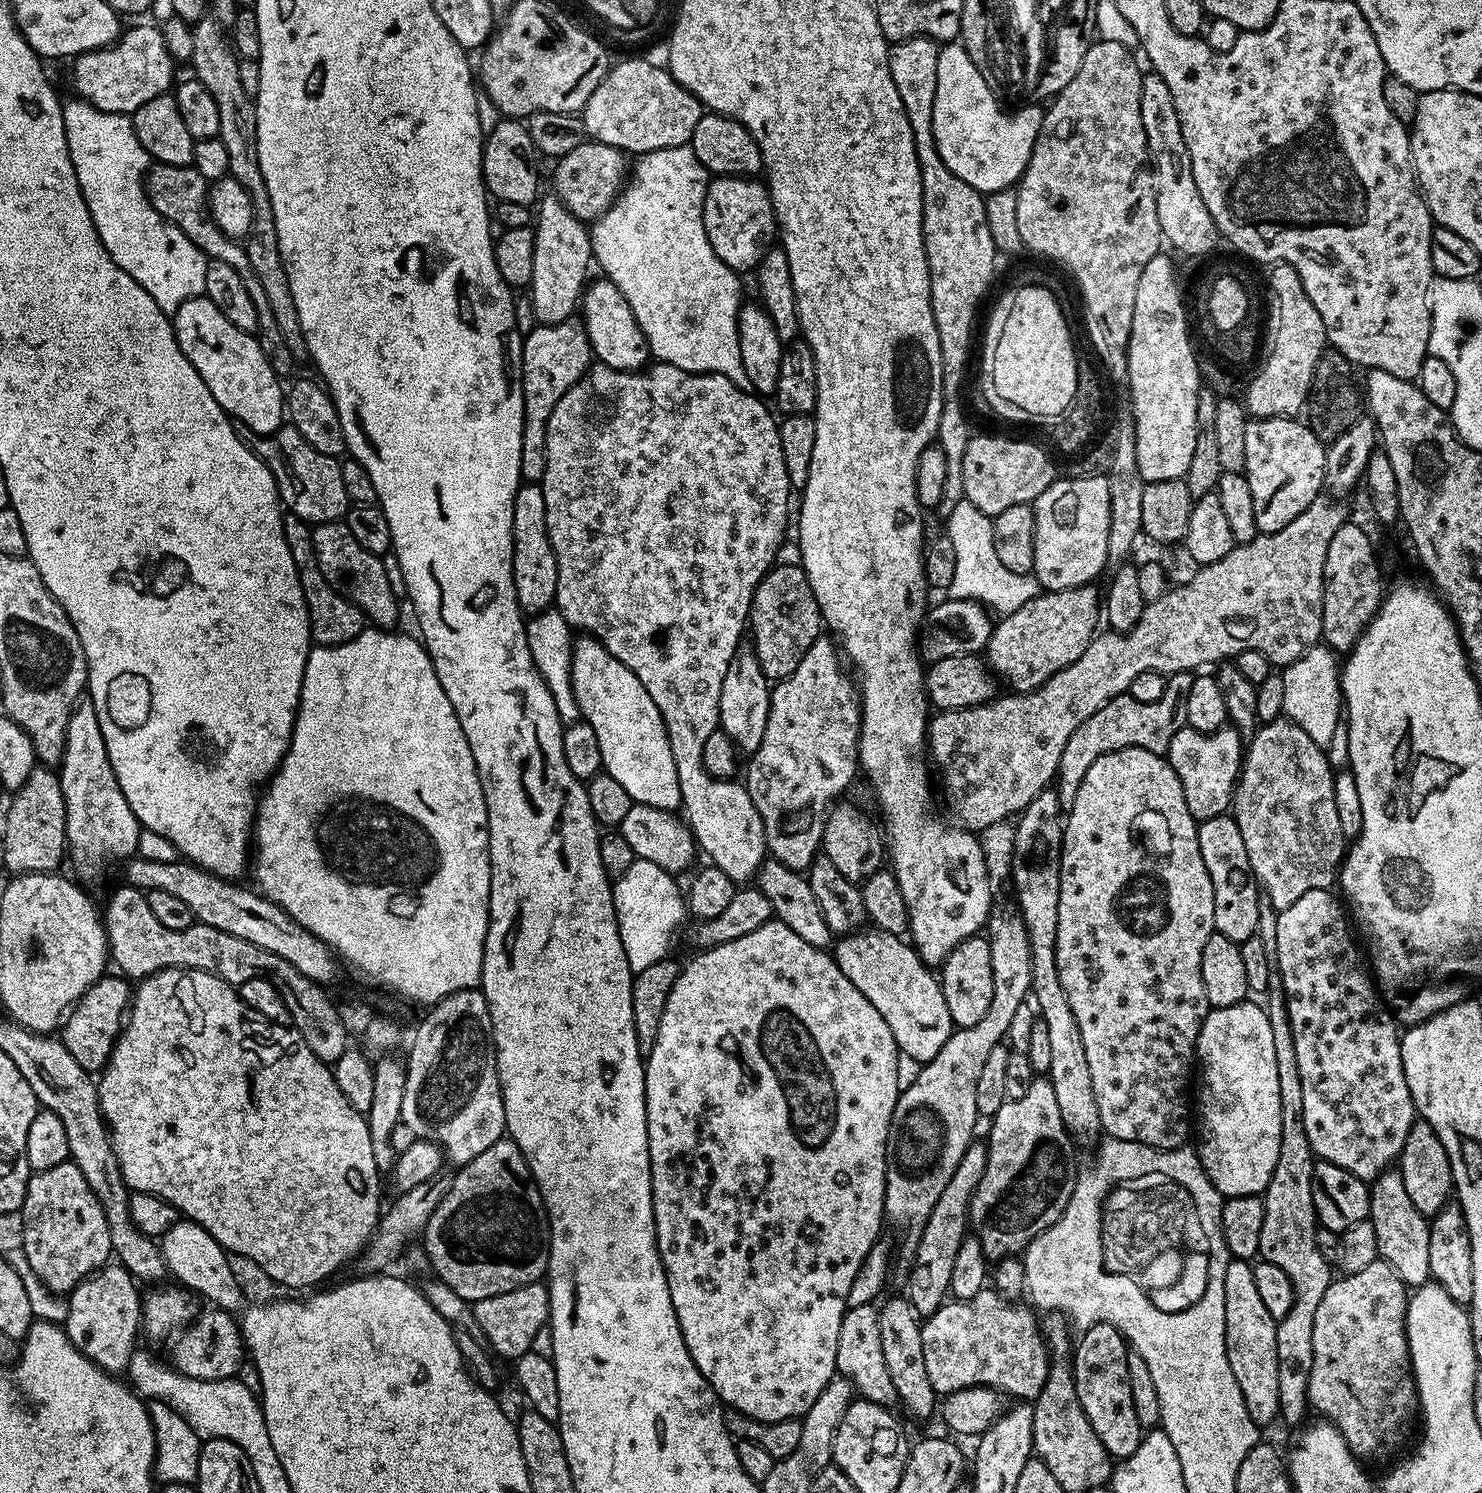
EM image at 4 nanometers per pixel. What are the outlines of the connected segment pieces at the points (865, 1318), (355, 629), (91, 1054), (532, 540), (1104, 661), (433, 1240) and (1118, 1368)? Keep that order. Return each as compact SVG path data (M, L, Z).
M872 1304L854 1306L844 1313L842 1330L838 1330L838 1350L836 1351L836 1370L843 1379L848 1380L853 1389L863 1399L873 1400L875 1404L892 1406L897 1403L894 1382L890 1382L890 1370L886 1370L886 1358L882 1355L882 1334L880 1333L880 1313Z
M288 514L284 518L284 537L286 546L290 546L290 558L294 558L294 566L298 570L298 578L306 598L313 641L317 645L338 646L358 638L358 634L362 634L366 627L365 614L353 600L343 596L333 584L326 582L314 550L312 528L302 518Z
M105 974L93 982L62 1021L62 1039L66 1050L70 1050L78 1066L82 1066L90 1074L99 1073L107 1064L130 1007L129 981L123 975L115 975Z
M536 482L521 483L514 498L512 515L512 577L521 609L528 614L549 611L556 599L556 555L546 526L546 498Z
M1321 494L1316 497L1314 502L1310 502L1310 506L1306 510L1302 510L1302 514L1298 514L1298 518L1294 518L1294 522L1290 522L1290 526L1282 526L1282 530L1277 532L1258 534L1250 542L1233 546L1230 554L1226 554L1226 558L1222 558L1213 564L1197 567L1196 573L1185 584L1180 584L1177 588L1176 585L1169 587L1168 591L1162 594L1162 598L1145 603L1141 618L1129 632L1104 630L1093 636L1090 646L1086 646L1082 658L1078 658L1078 662L1070 662L1070 666L1066 666L1066 670L1058 670L1058 674L1051 676L1041 688L1036 688L1032 692L1007 694L1008 696L1004 697L1001 695L987 704L979 704L973 708L960 708L949 712L937 711L928 722L926 752L927 755L932 755L933 761L931 760L931 763L933 765L936 763L940 767L940 776L944 779L944 796L948 799L949 810L957 816L955 819L969 832L980 834L983 828L992 828L999 820L1004 820L1007 816L1012 815L1015 817L1023 812L1024 807L1033 798L1039 796L1055 781L1058 762L1062 758L1062 750L1066 750L1066 742L1070 742L1070 734L1074 734L1074 730L1078 730L1078 726L1082 726L1082 722L1086 722L1086 718L1090 718L1090 714L1102 710L1102 706L1106 706L1108 700L1113 700L1115 696L1125 695L1130 682L1134 682L1134 678L1138 678L1138 674L1146 674L1147 672L1195 673L1197 670L1203 669L1200 668L1203 664L1216 666L1221 662L1231 661L1238 654L1242 654L1242 650L1258 650L1258 654L1266 654L1269 664L1287 666L1298 658L1302 658L1302 654L1306 654L1309 648L1317 647L1322 640L1322 602L1324 601L1326 550L1330 550L1330 538L1334 538L1334 533L1346 522L1344 508L1340 504L1343 503L1339 499Z
M501 1138L457 1172L446 1198L438 1202L438 1210L430 1214L422 1233L431 1271L469 1302L543 1281L552 1231L544 1199L519 1146L511 1138Z
M1095 1324L1079 1333L1072 1357L1078 1402L1082 1402L1082 1410L1090 1426L1094 1426L1094 1434L1098 1434L1109 1456L1117 1461L1134 1454L1142 1435L1140 1423L1134 1414L1134 1394L1130 1394L1129 1351L1124 1335L1114 1326Z

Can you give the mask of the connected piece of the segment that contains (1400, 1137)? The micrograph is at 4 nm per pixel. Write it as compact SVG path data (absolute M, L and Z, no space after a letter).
M1327 888L1322 890L1309 890L1306 894L1302 894L1302 898L1298 898L1298 902L1293 902L1290 906L1279 909L1276 917L1276 925L1278 926L1278 938L1276 939L1276 955L1274 957L1275 971L1280 973L1280 981L1284 987L1284 997L1286 998L1286 1006L1288 1007L1288 1021L1290 1022L1290 1030L1294 1034L1294 1054L1298 1058L1298 1079L1302 1081L1302 1126L1306 1126L1306 1138L1310 1138L1310 1146L1312 1147L1313 1157L1330 1162L1334 1166L1342 1166L1342 1170L1350 1170L1350 1174L1357 1176L1359 1180L1371 1182L1377 1180L1384 1172L1389 1171L1399 1161L1402 1146L1406 1146L1406 1134L1410 1134L1410 1126L1412 1121L1417 1119L1416 1107L1410 1098L1410 1086L1406 1086L1406 1074L1402 1070L1402 1054L1400 1053L1401 1033L1396 1032L1398 1029L1397 1021L1394 1019L1393 1013L1386 1007L1385 1001L1382 999L1381 993L1378 991L1377 985L1374 983L1373 973L1370 971L1369 965L1366 963L1365 957L1362 955L1362 948L1356 945L1356 940L1352 937L1352 932L1348 929L1349 917L1346 915L1346 908L1339 899L1338 901L1332 897L1333 893Z

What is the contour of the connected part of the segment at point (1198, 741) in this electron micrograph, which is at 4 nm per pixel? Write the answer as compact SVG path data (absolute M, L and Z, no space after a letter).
M1187 726L1176 729L1174 738L1170 738L1166 759L1174 774L1178 774L1178 782L1182 782L1182 794L1186 794L1186 810L1190 810L1196 821L1209 820L1229 811L1245 755L1245 741L1231 726L1216 732L1199 732Z

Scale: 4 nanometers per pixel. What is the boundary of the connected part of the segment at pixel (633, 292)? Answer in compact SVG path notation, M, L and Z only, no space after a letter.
M688 144L674 146L666 150L646 152L637 160L640 161L637 164L635 161L631 165L630 179L625 183L620 195L591 225L590 235L595 263L597 265L600 263L600 268L604 271L601 273L607 279L612 280L614 286L618 286L618 290L626 298L626 302L630 302L630 310L634 310L634 318L638 322L638 326L642 326L642 334L648 343L649 353L659 363L678 366L678 370L686 370L687 372L717 372L730 378L730 382L734 382L734 386L747 389L748 379L746 378L746 370L742 370L742 354L738 338L738 314L742 303L742 297L740 297L741 277L730 266L726 266L726 262L722 262L722 258L718 258L718 254L714 254L714 246L710 246L710 238L706 234L706 226L704 225L704 199L710 174L702 166L702 162L698 162L698 154L694 154L694 150Z

